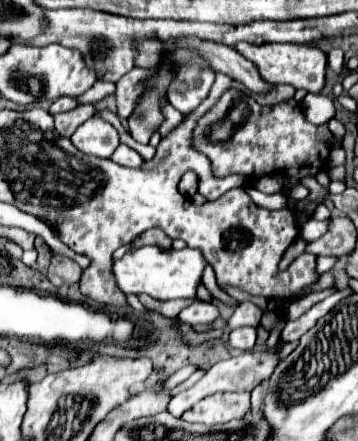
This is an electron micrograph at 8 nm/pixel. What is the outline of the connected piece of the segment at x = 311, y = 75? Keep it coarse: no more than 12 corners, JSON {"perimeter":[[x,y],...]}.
{"perimeter":[[237,43],[261,79],[319,93],[327,55],[315,45]]}

